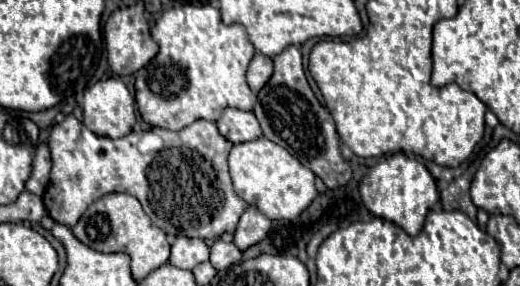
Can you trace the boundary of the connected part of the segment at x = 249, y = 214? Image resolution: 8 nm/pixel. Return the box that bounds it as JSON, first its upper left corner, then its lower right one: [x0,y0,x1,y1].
[233,206,271,250]

